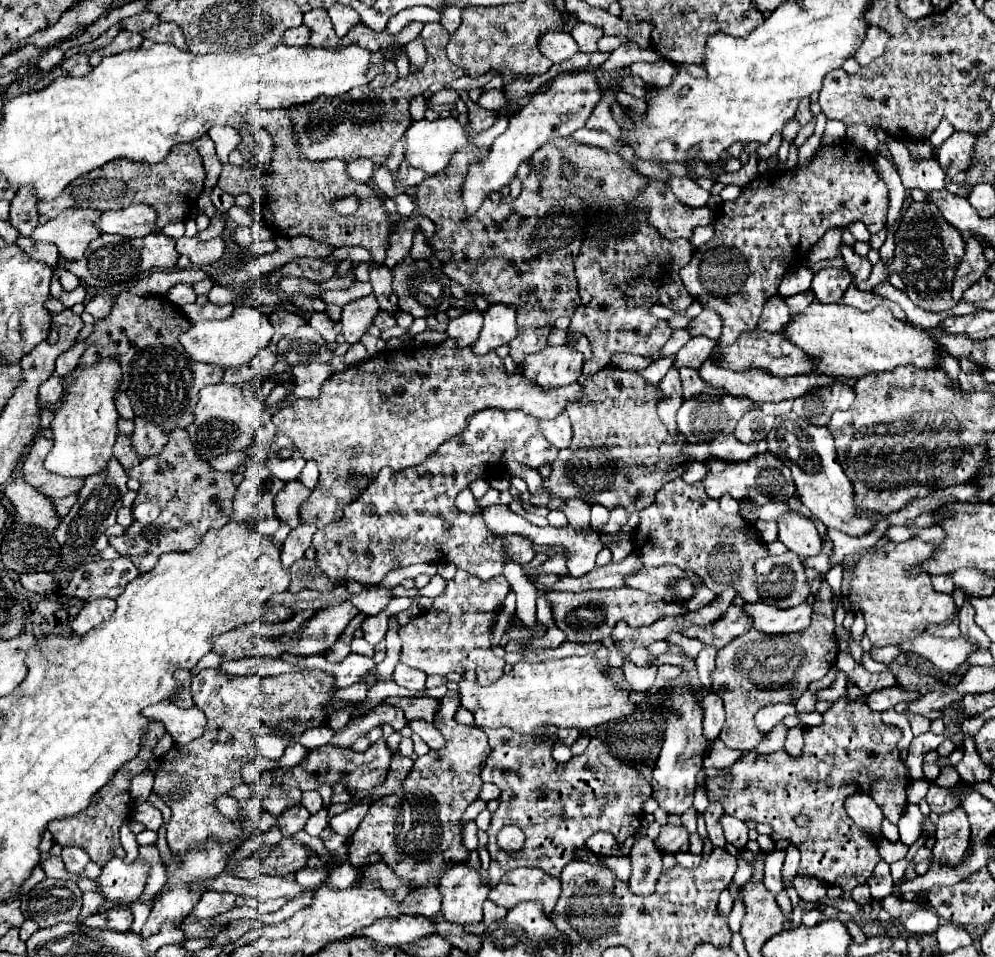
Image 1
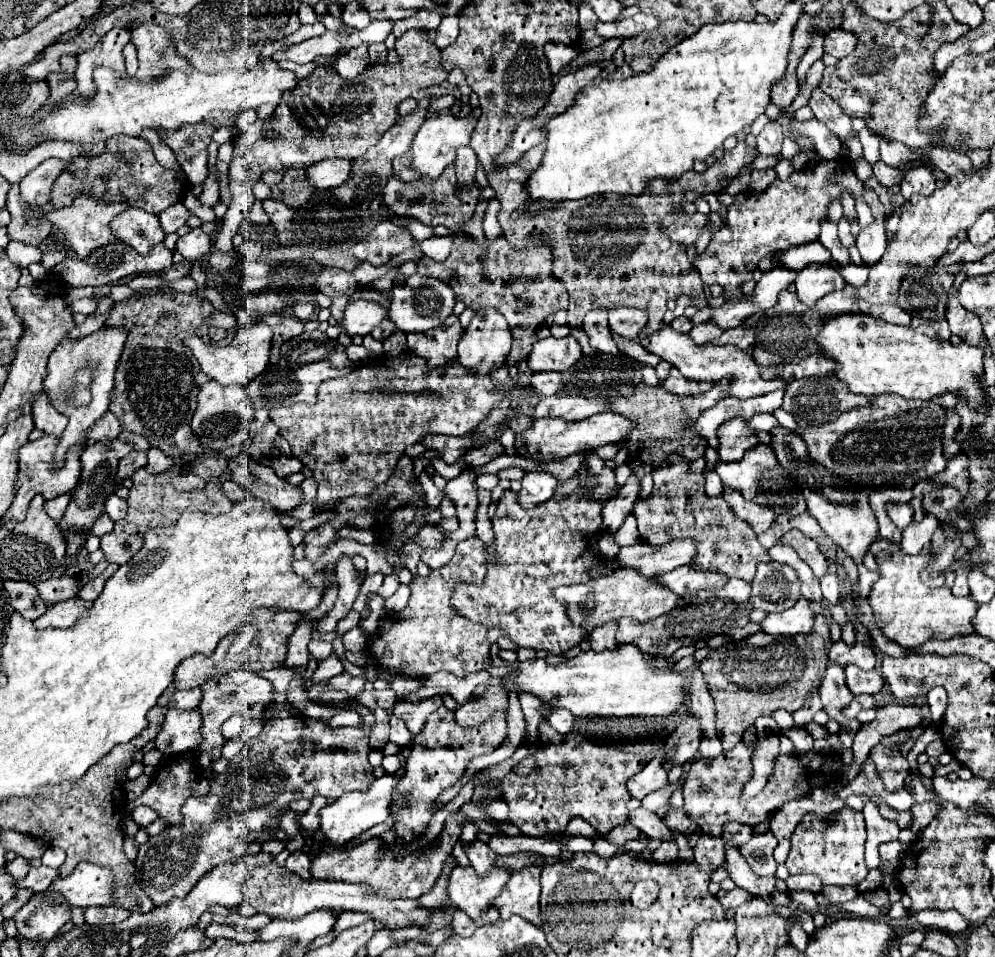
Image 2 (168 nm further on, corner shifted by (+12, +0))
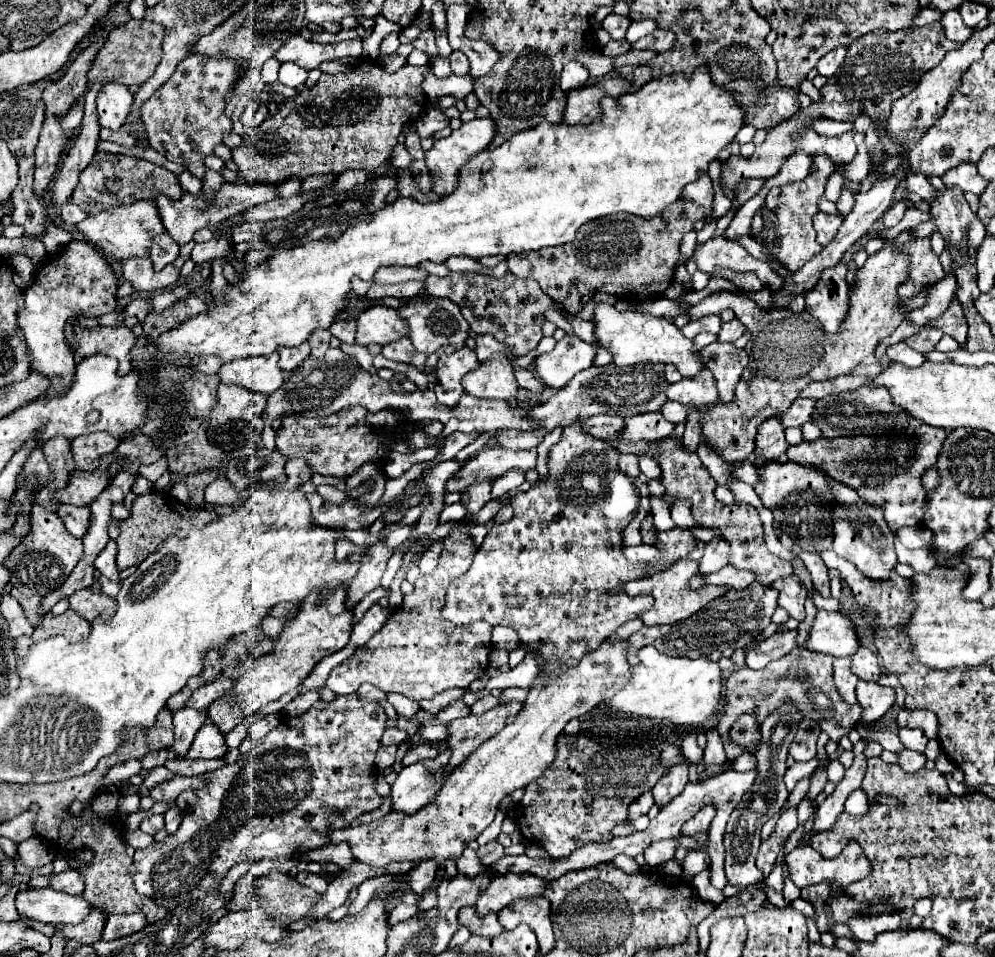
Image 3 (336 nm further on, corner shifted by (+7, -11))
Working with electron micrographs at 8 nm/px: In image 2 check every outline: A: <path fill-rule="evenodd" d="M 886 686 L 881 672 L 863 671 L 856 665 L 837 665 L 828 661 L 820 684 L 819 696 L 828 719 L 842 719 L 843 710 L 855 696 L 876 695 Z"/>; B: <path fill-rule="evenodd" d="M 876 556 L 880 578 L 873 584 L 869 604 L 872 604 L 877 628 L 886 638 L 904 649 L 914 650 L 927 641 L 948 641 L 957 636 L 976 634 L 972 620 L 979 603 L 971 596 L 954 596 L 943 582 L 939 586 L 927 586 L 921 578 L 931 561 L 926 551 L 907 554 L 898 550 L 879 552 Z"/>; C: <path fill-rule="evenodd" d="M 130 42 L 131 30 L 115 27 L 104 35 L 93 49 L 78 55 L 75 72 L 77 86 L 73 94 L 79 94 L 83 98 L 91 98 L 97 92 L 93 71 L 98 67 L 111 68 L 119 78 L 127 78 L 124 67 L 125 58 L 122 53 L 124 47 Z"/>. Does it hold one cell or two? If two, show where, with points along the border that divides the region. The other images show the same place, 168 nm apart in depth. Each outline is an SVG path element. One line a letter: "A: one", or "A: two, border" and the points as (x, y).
A: two, border (844, 666), (846, 686), (855, 695)
B: one
C: one

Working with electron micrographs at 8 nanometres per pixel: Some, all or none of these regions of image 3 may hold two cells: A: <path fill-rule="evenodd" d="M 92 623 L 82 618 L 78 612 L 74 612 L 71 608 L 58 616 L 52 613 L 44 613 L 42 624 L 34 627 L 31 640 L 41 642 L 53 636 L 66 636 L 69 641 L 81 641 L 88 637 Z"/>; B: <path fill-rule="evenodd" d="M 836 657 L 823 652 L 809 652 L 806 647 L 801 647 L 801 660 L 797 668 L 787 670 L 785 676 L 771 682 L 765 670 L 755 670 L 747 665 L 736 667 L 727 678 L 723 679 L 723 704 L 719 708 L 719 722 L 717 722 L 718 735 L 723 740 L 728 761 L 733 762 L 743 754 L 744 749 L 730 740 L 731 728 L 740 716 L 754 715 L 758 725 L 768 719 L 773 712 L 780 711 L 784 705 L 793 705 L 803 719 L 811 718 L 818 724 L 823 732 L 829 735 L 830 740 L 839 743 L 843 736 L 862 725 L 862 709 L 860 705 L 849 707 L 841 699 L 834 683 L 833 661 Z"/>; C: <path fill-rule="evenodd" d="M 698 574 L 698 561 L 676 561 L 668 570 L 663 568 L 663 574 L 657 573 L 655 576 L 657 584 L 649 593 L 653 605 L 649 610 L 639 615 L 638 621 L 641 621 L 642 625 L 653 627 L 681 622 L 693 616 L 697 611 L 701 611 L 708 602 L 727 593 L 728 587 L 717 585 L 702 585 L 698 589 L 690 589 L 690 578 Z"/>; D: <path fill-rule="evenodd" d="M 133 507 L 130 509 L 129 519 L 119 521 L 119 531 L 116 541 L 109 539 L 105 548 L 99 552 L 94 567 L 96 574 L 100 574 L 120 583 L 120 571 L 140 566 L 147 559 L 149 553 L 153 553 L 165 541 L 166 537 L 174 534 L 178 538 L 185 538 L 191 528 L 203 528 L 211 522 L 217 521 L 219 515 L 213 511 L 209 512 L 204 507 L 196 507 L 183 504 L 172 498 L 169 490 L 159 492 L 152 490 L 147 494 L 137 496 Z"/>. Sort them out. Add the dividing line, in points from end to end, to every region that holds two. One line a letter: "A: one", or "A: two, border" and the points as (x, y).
A: one
B: one
C: one
D: two, border (116, 541), (115, 565), (119, 571)

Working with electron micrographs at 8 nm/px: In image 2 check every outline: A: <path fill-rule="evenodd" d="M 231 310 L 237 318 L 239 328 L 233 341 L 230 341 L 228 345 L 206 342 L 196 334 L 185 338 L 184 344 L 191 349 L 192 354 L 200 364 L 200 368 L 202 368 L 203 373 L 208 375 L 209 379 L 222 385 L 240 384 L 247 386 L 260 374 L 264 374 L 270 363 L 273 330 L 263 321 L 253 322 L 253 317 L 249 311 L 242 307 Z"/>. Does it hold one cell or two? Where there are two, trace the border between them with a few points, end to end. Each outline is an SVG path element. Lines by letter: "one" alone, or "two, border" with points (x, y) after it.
A: one

